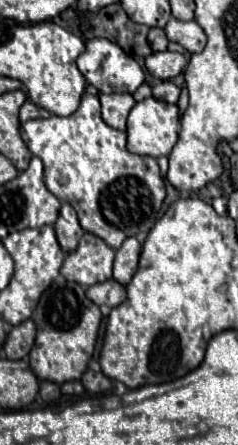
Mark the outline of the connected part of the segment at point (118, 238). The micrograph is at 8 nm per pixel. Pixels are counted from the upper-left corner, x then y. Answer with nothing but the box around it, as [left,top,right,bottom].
[21,93,165,249]

